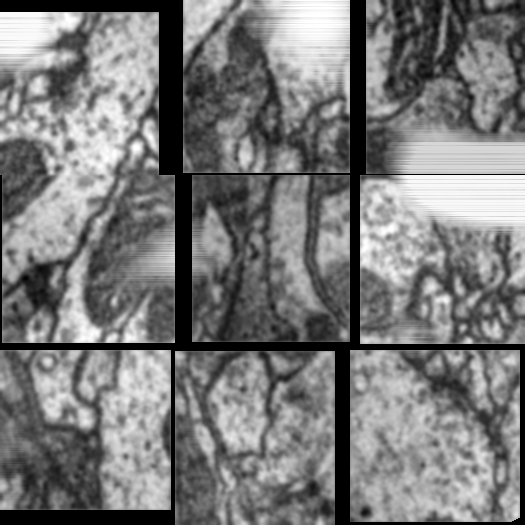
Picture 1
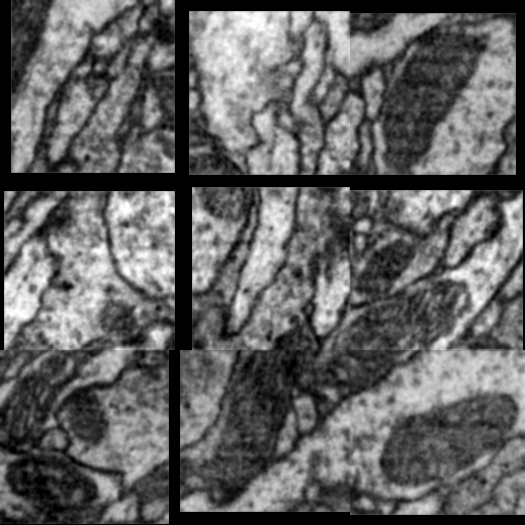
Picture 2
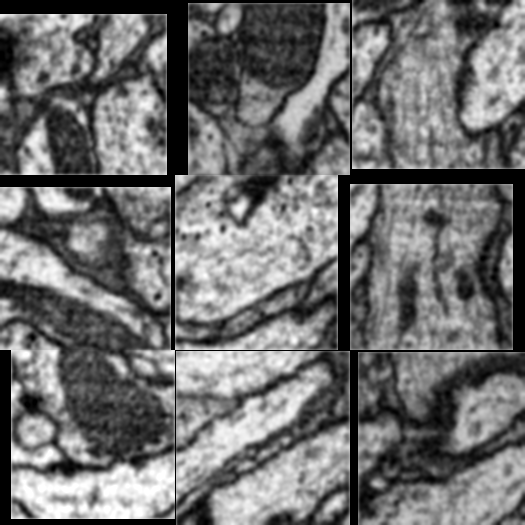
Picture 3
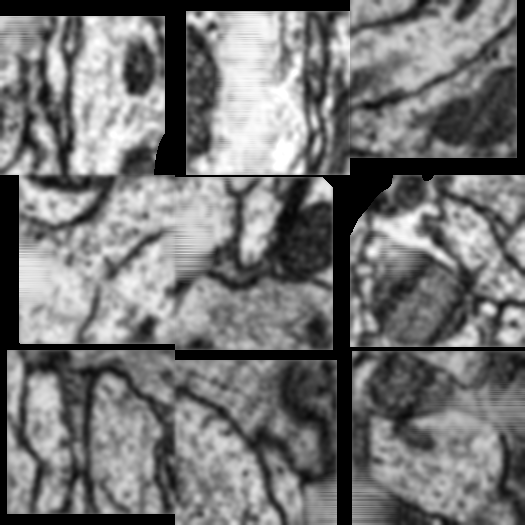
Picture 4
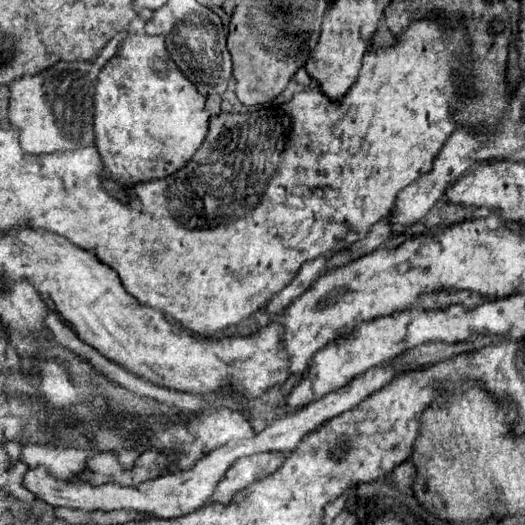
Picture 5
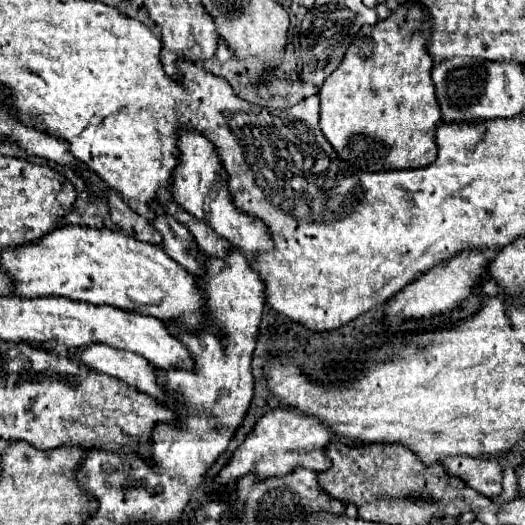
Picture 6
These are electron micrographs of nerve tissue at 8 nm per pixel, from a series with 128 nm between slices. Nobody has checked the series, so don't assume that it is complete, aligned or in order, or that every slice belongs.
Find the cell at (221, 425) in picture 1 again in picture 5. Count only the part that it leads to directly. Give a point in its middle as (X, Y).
(352, 20)

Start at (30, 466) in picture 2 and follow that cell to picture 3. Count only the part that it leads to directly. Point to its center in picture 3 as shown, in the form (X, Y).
(85, 505)

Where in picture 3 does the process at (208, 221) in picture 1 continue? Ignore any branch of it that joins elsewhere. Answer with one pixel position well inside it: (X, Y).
(212, 269)

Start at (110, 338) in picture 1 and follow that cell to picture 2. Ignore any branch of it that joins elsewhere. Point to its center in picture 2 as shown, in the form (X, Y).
(480, 223)

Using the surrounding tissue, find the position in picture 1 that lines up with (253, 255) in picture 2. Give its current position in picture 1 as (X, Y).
(312, 259)

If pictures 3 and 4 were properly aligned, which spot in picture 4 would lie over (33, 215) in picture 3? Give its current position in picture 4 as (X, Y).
(114, 243)

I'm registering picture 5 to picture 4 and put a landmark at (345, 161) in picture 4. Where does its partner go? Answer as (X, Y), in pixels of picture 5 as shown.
(247, 356)

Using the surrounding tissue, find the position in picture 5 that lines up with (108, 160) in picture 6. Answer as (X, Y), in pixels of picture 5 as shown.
(415, 159)

